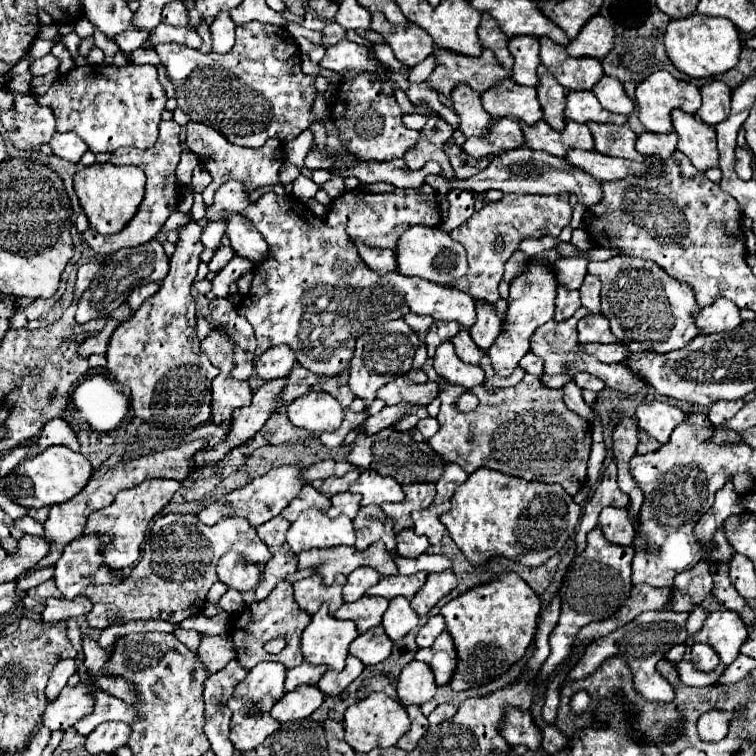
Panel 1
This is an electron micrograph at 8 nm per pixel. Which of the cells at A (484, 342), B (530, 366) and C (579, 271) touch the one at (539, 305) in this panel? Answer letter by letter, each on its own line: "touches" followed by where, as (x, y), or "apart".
A: touches (495, 338)
B: touches (522, 357)
C: touches (554, 275)

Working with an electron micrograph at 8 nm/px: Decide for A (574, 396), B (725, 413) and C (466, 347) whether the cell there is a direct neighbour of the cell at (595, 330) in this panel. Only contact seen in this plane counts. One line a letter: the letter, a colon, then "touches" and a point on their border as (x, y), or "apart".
A: apart
B: apart
C: apart

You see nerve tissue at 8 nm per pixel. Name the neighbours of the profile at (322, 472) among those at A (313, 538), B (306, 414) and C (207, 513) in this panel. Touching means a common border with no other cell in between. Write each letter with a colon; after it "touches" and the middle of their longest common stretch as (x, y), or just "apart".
A: apart
B: apart
C: touches (301, 476)

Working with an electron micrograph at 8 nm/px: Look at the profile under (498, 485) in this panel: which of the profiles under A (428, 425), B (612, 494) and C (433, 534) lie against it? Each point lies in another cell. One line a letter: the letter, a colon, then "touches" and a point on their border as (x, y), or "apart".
A: apart
B: touches (579, 520)
C: touches (443, 524)

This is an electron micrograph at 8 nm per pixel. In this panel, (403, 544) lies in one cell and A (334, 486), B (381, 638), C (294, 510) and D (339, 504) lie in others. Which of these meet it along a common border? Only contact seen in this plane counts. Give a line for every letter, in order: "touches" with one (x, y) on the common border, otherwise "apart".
A: apart
B: apart
C: apart
D: apart

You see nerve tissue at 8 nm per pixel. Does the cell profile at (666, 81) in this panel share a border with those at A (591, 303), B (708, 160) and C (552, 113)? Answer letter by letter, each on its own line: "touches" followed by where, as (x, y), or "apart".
A: apart
B: touches (683, 112)
C: apart

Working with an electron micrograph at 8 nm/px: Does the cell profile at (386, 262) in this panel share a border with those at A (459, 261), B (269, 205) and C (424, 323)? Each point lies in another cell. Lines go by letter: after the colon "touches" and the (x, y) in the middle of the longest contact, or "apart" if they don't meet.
A: touches (395, 260)
B: touches (367, 263)
C: apart

